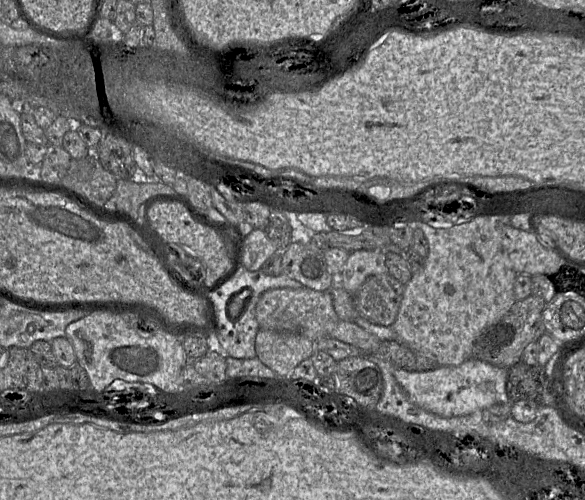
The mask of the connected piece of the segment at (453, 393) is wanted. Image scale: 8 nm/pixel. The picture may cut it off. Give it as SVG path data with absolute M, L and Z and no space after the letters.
M472 357L460 365L439 366L432 370L394 370L396 381L405 390L410 401L441 417L468 415L497 403L509 403L506 393L507 376L508 368Z

